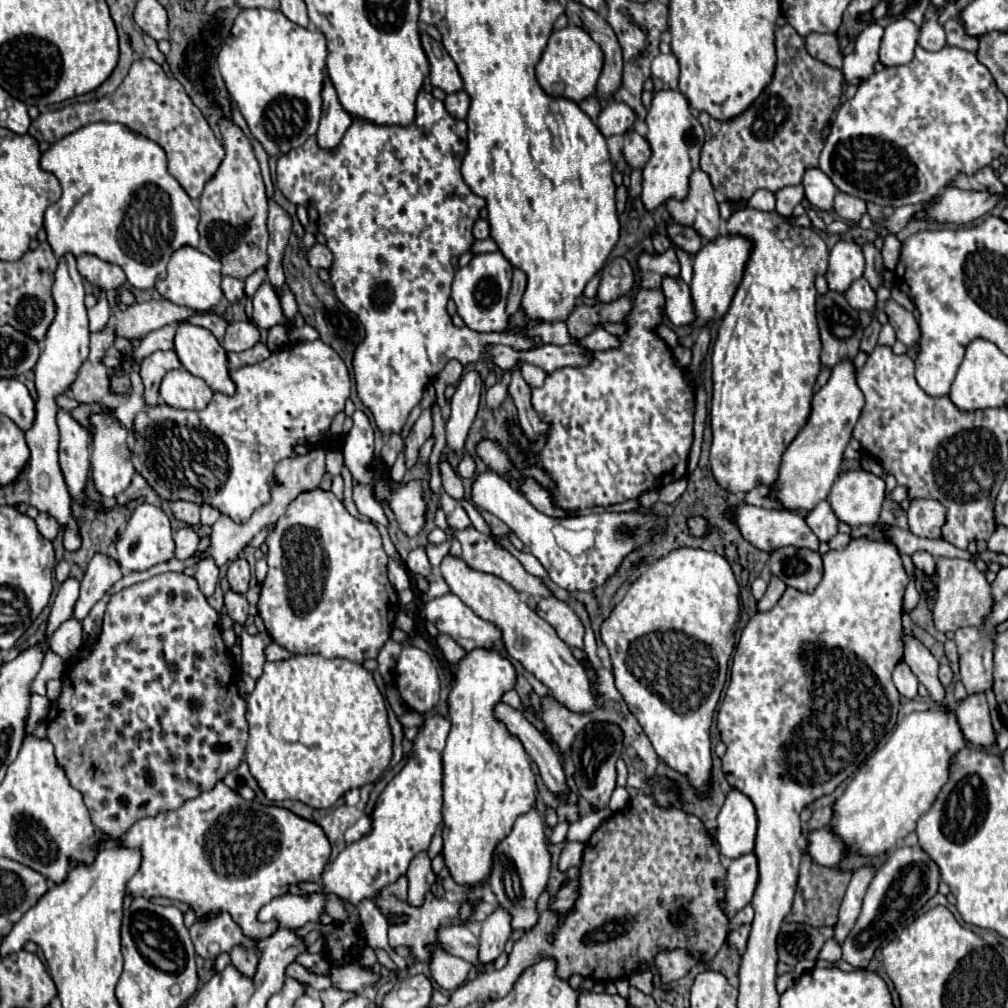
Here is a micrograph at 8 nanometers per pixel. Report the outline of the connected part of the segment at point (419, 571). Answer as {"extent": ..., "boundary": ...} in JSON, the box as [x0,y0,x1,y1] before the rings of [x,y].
{"extent":[407,549,431,577],"boundary":[[[413,549],[407,557],[407,569],[413,573],[413,575],[423,575],[427,577],[431,573],[431,565],[429,565],[429,559],[425,555],[425,549]]]}

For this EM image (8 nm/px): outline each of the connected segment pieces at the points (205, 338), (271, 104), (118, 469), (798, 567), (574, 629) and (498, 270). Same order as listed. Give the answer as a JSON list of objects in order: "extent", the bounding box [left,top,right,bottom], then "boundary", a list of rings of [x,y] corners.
[{"extent":[175,321,235,395],"boundary":[[[181,321],[175,331],[175,353],[181,365],[195,377],[201,377],[213,391],[233,395],[235,385],[229,379],[225,349],[211,331]]]},{"extent":[217,9,327,157],"boundary":[[[243,9],[235,19],[217,63],[227,91],[269,157],[285,155],[317,133],[327,57],[325,35],[291,23],[281,11]]]},{"extent":[91,413,135,497],"boundary":[[[109,413],[91,415],[91,427],[93,427],[93,443],[91,443],[91,473],[97,491],[103,497],[119,497],[131,483],[131,475],[135,471],[131,463],[131,453],[125,443],[125,429],[119,427]]]},{"extent":[767,549,823,593],"boundary":[[[773,549],[773,553],[769,553],[767,567],[771,575],[781,577],[785,585],[807,593],[811,593],[819,585],[823,575],[821,555],[813,553],[811,549]]]},{"extent":[537,597,585,648],"boundary":[[[545,597],[537,603],[537,615],[543,617],[569,647],[584,648],[585,627],[579,615],[557,597]]]},{"extent":[451,251,513,333],"boundary":[[[501,251],[475,255],[469,261],[469,265],[461,267],[455,273],[451,299],[455,301],[457,313],[469,329],[489,333],[489,331],[505,331],[509,327],[509,321],[505,315],[505,297],[511,287],[511,275],[513,275],[513,267],[503,257]]]}]

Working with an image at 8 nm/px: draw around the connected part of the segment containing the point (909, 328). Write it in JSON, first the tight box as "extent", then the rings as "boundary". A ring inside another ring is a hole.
{"extent":[883,299,919,347],"boundary":[[[893,299],[883,303],[883,311],[889,317],[889,325],[895,329],[897,339],[903,341],[907,347],[915,345],[915,341],[919,339],[919,325],[917,325],[913,313],[907,311],[905,307],[901,307],[899,303],[895,303]]]}

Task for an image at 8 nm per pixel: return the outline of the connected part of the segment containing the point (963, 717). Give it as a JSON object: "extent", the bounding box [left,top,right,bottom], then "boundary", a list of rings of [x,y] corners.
{"extent":[955,693,997,749],"boundary":[[[985,693],[969,695],[963,703],[957,703],[955,709],[965,741],[983,749],[993,749],[997,745],[997,733],[991,725]]]}

